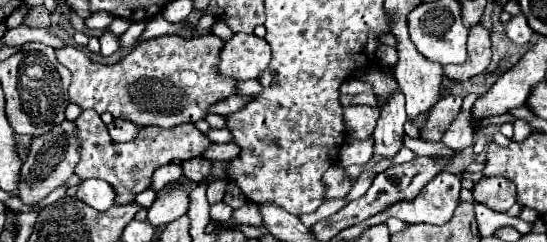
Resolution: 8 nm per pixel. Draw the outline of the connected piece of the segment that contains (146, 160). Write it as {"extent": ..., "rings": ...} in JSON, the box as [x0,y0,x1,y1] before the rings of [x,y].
{"extent":[74,111,212,205],"rings":[[[82,111],[74,125],[80,139],[80,161],[76,165],[76,175],[96,177],[110,183],[114,187],[114,193],[118,195],[118,199],[114,199],[114,205],[134,203],[134,197],[152,185],[152,173],[158,167],[168,165],[174,159],[188,161],[192,157],[198,157],[206,147],[212,145],[192,123],[182,123],[170,129],[140,127],[136,143],[114,143],[96,111]]]}

